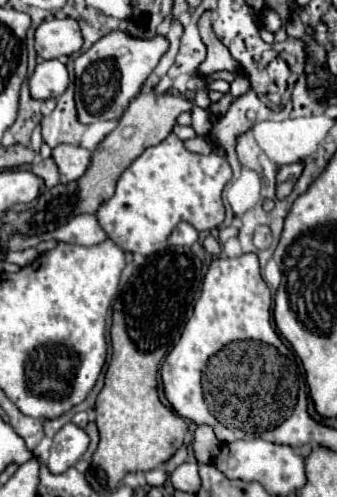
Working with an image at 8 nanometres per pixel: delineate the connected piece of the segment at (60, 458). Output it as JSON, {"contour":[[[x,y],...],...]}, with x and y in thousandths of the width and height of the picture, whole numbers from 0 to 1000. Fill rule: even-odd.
{"contour":[[[217,849],[193,853],[157,881],[139,942],[157,954],[187,954],[199,942],[223,938],[223,930],[246,918],[258,897],[264,897],[264,877],[252,873],[252,865],[223,857]]]}

